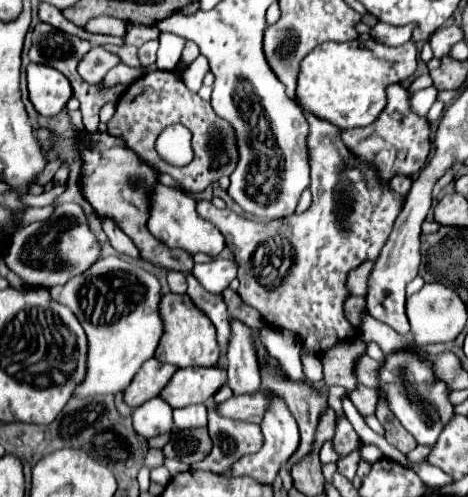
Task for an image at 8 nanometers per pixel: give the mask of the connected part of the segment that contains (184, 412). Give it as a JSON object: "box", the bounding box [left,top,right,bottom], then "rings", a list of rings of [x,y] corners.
{"box":[173,404,207,432],"rings":[[[197,404],[173,410],[173,432],[207,426],[207,406]]]}

